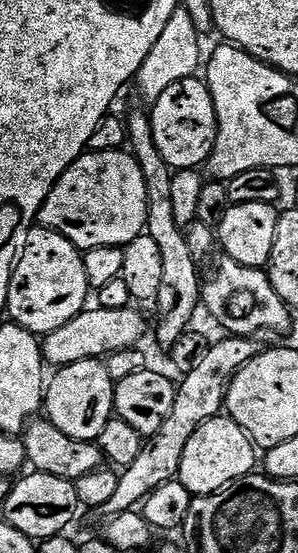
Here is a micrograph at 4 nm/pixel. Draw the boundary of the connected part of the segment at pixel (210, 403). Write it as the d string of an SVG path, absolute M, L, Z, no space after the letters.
M227 335L222 339L226 340L219 344L218 341L211 343L208 355L202 359L202 364L196 370L192 370L192 374L181 377L172 414L168 414L168 418L164 418L164 426L160 426L160 430L156 430L156 434L145 441L140 458L136 458L136 462L132 462L132 466L119 475L118 489L112 502L104 502L100 510L103 517L119 516L137 509L154 490L173 481L180 470L180 458L184 458L184 450L188 447L192 434L196 434L196 430L200 430L204 422L225 409L232 378L236 378L239 370L253 356L258 355L260 348L259 345L254 345L257 343L253 339L245 336Z

